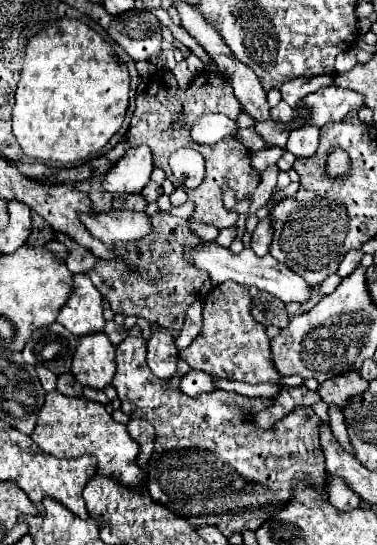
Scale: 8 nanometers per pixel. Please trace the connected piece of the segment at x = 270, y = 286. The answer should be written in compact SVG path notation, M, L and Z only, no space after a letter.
M204 242L204 246L200 246L198 250L188 250L188 262L208 270L210 280L212 280L214 286L220 284L220 282L226 282L226 280L234 280L240 286L264 290L264 292L280 298L282 302L292 302L292 300L306 302L310 298L310 292L312 292L312 288L298 274L288 270L276 258L272 258L270 254L260 258L250 248L244 248L240 254L232 254L228 248L222 248L216 242L208 242L208 244Z

